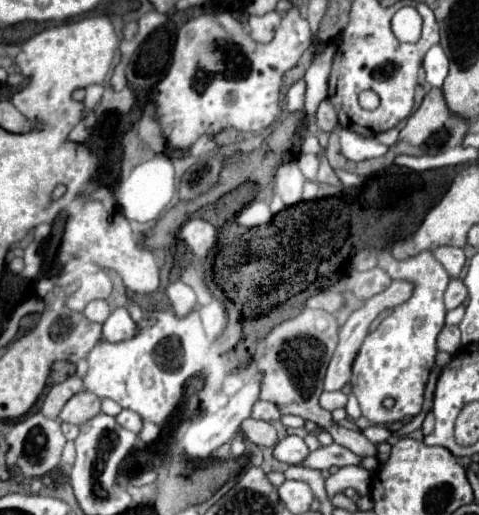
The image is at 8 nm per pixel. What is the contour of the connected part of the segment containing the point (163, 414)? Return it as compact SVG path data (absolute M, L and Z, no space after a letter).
M147 311L145 317L155 319L155 325L141 327L127 341L103 341L91 349L87 355L89 371L83 381L87 391L117 401L145 421L163 425L179 405L185 381L203 369L209 339L197 311L187 317L177 317L171 311Z

